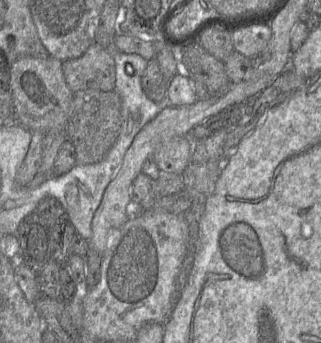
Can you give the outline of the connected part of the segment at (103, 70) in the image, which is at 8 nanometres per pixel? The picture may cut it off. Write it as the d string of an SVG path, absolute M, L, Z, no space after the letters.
M93 43L82 56L64 60L62 70L72 92L88 89L107 92L115 89L113 49Z

